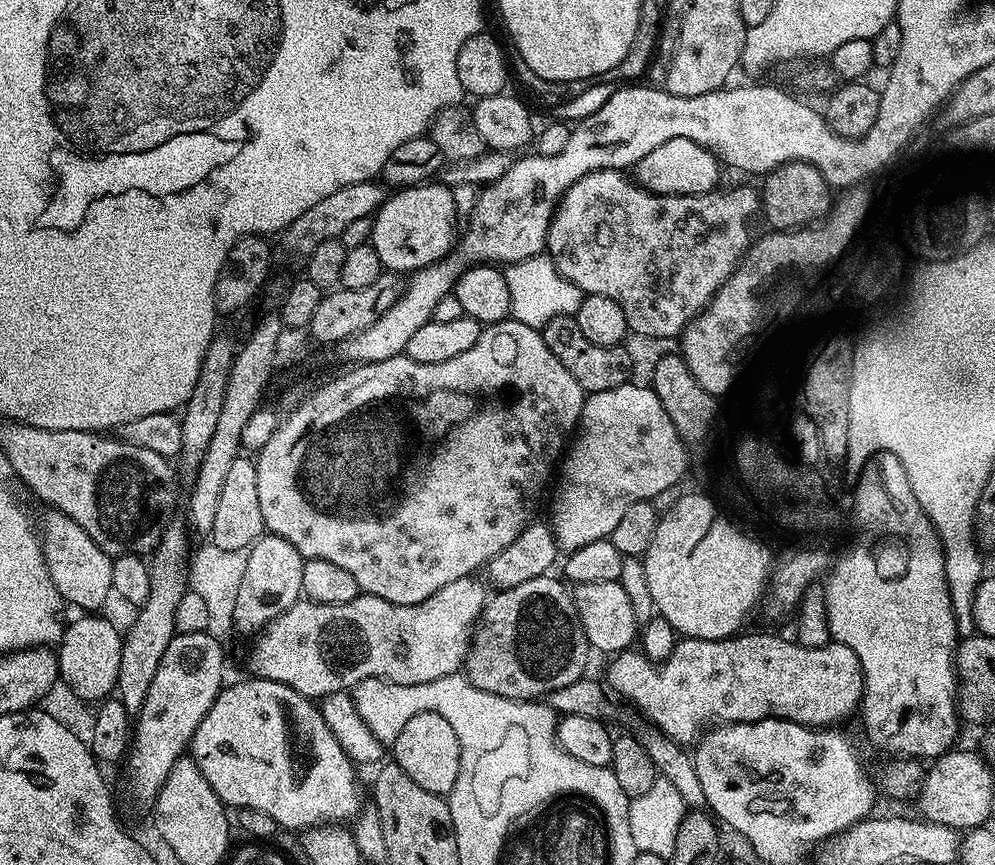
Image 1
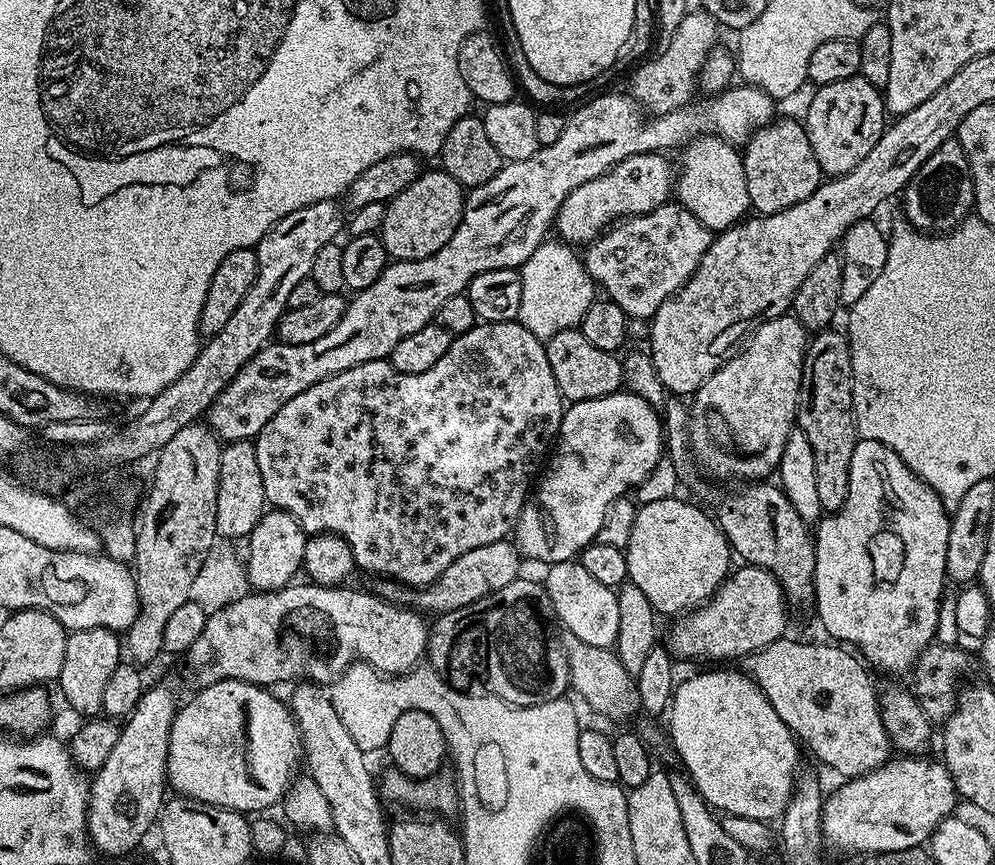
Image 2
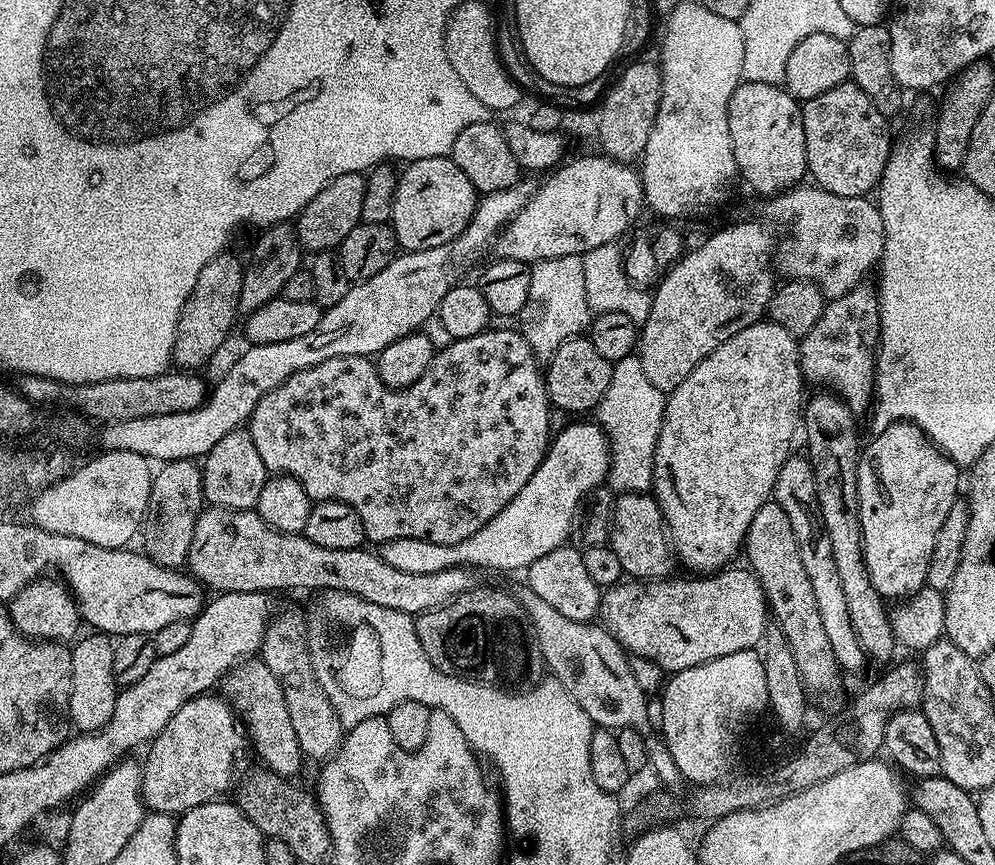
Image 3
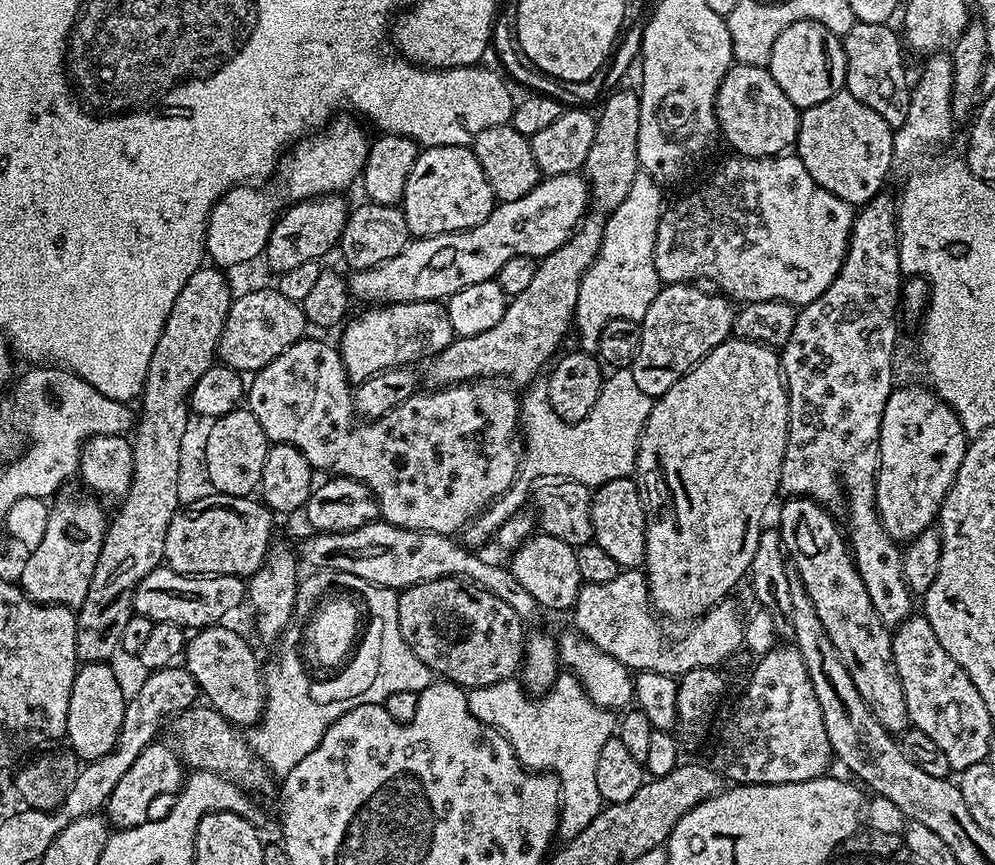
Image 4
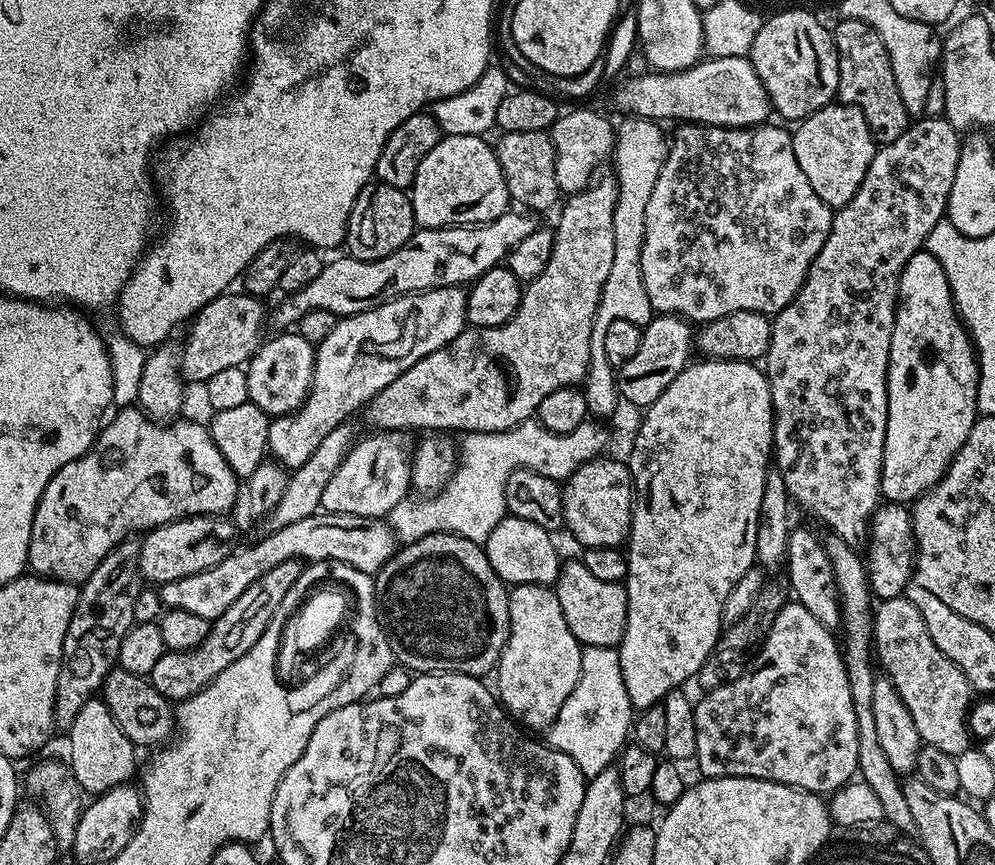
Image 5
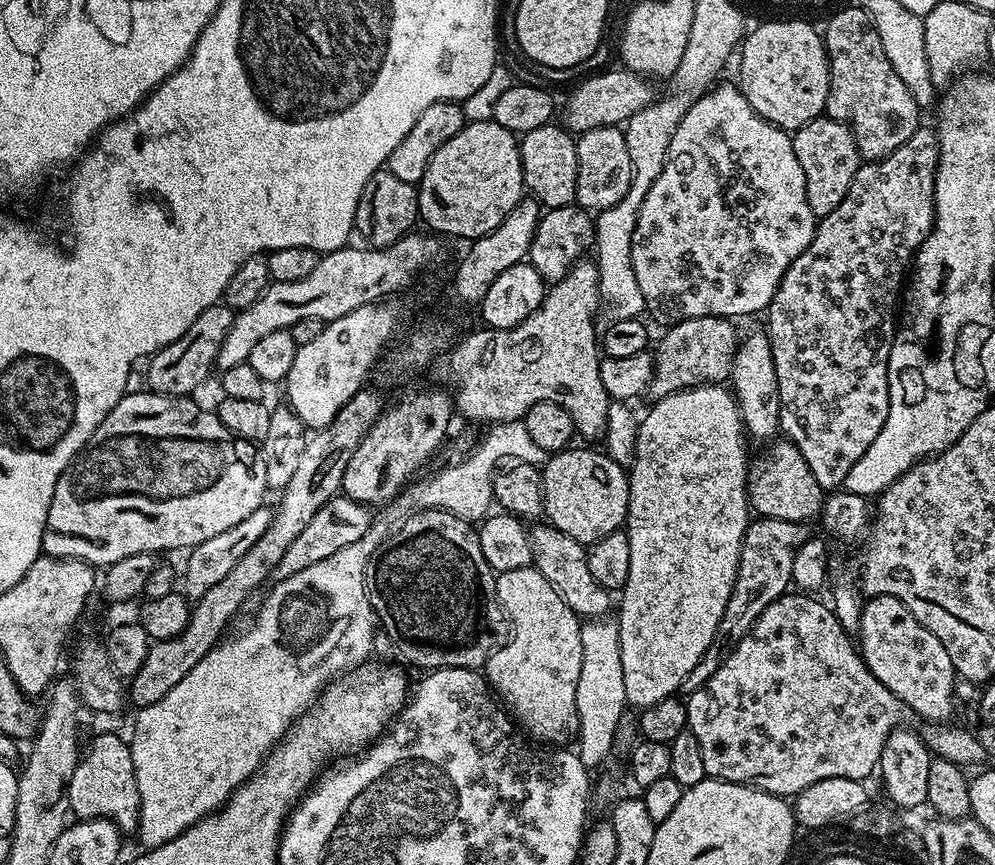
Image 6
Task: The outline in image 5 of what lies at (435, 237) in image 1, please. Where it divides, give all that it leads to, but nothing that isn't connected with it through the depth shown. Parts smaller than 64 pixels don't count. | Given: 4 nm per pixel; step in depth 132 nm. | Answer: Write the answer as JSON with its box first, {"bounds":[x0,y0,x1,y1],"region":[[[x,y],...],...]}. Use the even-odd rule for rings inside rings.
{"bounds":[410,135,510,228],"region":[[[445,135],[438,142],[438,146],[434,146],[434,150],[430,150],[426,158],[422,158],[422,166],[418,166],[418,174],[410,189],[412,209],[420,228],[479,226],[509,211],[510,197],[506,178],[502,178],[502,166],[496,157],[495,147],[491,143],[487,144],[486,141],[484,136]]]}

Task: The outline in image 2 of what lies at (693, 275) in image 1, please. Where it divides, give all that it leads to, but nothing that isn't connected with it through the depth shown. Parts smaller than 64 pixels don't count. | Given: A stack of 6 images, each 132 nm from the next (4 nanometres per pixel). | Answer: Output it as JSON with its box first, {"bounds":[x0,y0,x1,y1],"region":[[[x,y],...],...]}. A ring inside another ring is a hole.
{"bounds":[582,202,713,321],"region":[[[669,202],[658,210],[616,221],[587,245],[582,259],[590,278],[607,299],[618,301],[629,318],[651,321],[658,306],[692,277],[713,239],[713,232],[690,210]]]}

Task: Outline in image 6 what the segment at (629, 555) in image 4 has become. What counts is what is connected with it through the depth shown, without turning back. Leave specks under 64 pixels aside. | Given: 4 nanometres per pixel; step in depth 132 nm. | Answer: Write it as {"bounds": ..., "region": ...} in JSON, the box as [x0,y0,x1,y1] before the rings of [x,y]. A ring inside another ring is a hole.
{"bounds":[542,446,628,546],"region":[[[569,446],[562,452],[549,455],[542,465],[542,490],[544,491],[544,516],[547,523],[553,528],[562,530],[562,534],[570,534],[570,538],[574,538],[579,544],[591,546],[594,542],[598,542],[602,538],[606,538],[606,534],[621,531],[625,527],[628,518],[628,472],[625,465],[614,462],[603,450],[597,450],[595,447],[584,446],[588,448],[576,448],[577,446]]]}

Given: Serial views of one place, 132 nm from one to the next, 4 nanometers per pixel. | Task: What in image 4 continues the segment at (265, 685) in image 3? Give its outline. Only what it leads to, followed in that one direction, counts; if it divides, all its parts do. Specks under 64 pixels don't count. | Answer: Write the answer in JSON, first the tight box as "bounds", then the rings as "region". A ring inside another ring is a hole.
{"bounds":[182,623,264,726],"region":[[[223,623],[210,624],[207,628],[193,631],[187,637],[184,645],[184,655],[182,657],[183,667],[194,678],[196,685],[200,687],[200,696],[203,697],[211,708],[218,714],[222,714],[228,719],[228,723],[233,726],[251,726],[264,715],[264,677],[262,675],[261,661],[256,661],[256,656],[252,653],[252,648],[235,632],[232,628],[224,628]]]}

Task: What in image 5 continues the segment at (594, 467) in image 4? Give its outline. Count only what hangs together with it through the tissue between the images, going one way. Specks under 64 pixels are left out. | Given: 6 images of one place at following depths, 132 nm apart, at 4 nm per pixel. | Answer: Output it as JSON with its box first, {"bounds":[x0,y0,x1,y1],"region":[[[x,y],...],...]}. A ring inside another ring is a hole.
{"bounds":[386,419,608,545],"region":[[[535,419],[523,420],[517,428],[511,428],[505,432],[469,432],[461,435],[458,440],[458,463],[452,470],[451,476],[444,481],[440,491],[433,492],[427,498],[405,498],[394,506],[394,510],[388,513],[386,520],[398,533],[401,545],[412,544],[418,538],[426,538],[426,534],[438,534],[449,532],[462,538],[470,538],[470,542],[484,545],[490,538],[490,530],[502,522],[502,518],[508,512],[506,506],[506,478],[515,468],[529,468],[535,472],[542,472],[551,480],[565,481],[578,466],[597,459],[600,452],[608,444],[608,432],[605,425],[600,422],[586,422],[578,426],[570,434],[554,434],[546,430]]]}

